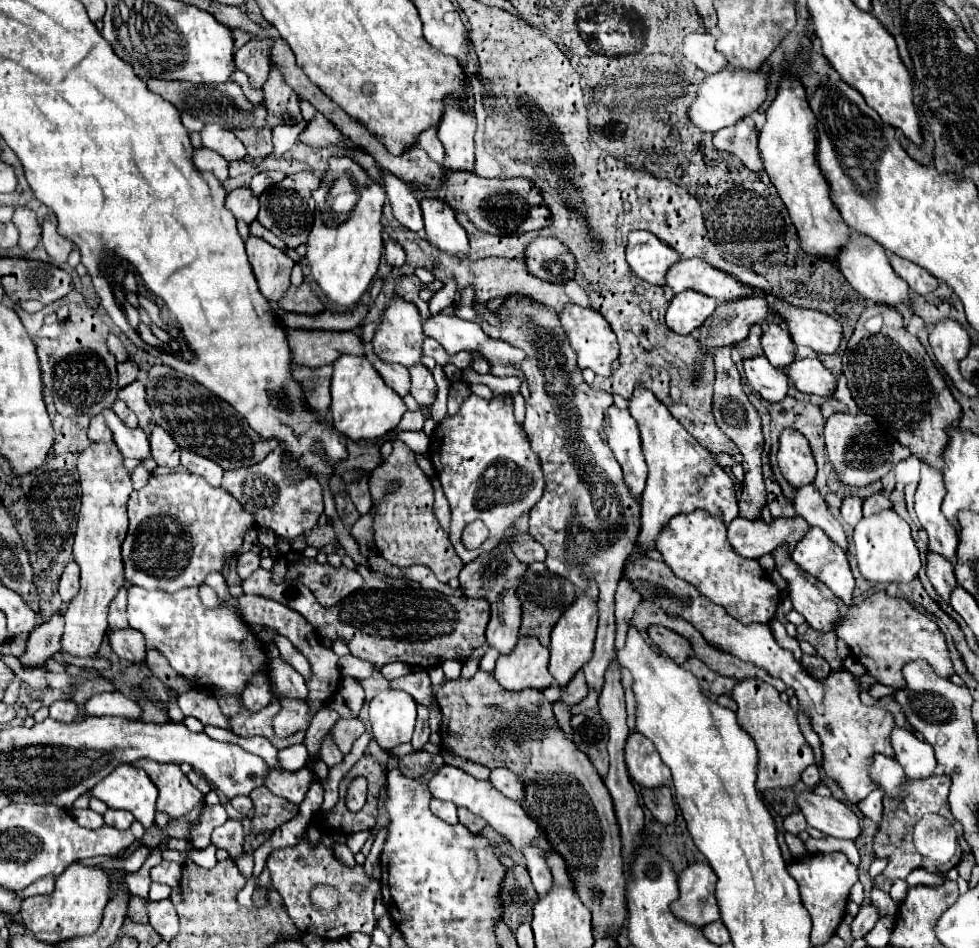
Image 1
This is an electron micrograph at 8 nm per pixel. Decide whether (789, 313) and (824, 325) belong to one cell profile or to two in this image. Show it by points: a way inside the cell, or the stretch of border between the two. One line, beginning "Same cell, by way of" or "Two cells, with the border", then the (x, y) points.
Same cell, by way of (819, 324)

